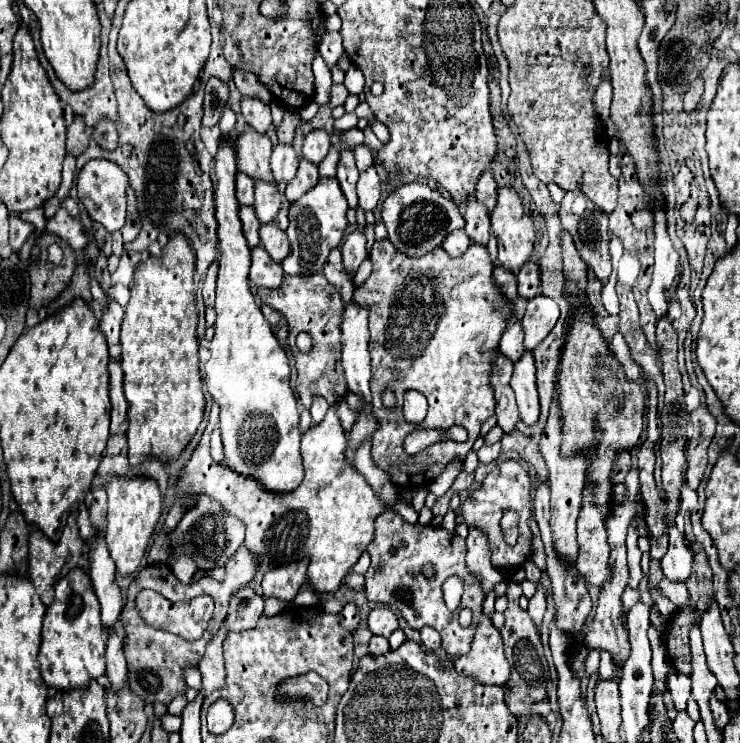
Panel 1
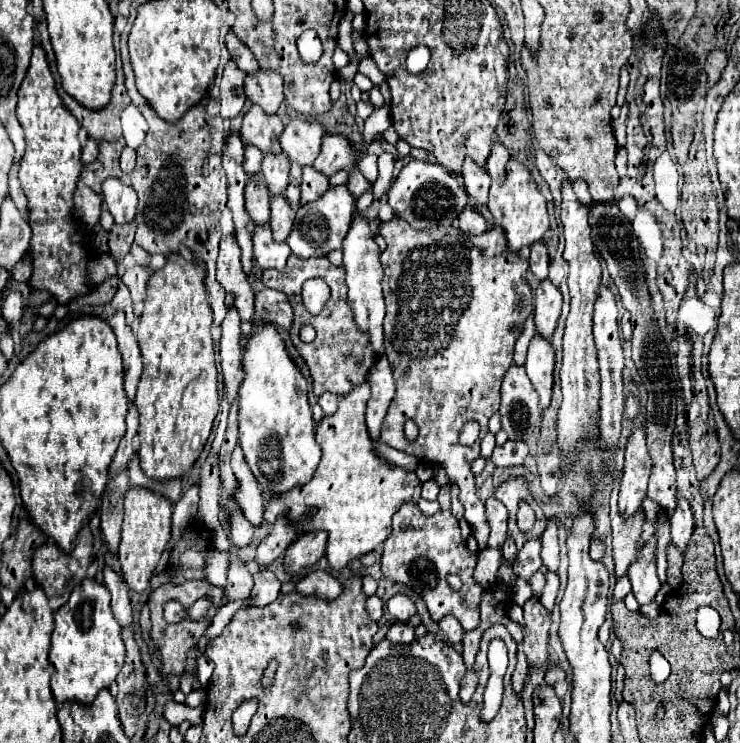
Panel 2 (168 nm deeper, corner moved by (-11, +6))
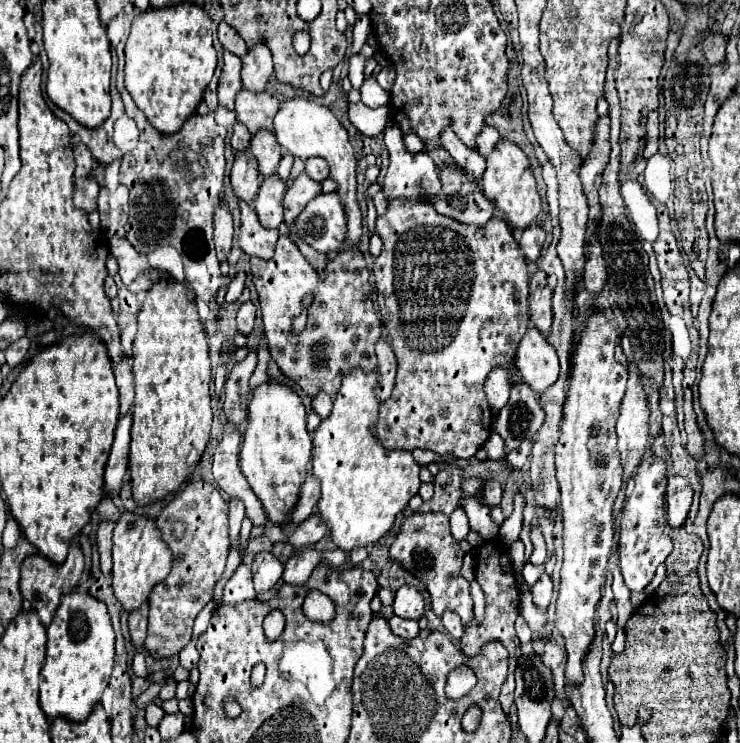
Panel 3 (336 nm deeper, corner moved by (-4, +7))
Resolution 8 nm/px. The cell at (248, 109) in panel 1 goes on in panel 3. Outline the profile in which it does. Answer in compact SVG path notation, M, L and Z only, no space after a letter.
M258 43L256 47L248 49L248 53L242 57L244 89L266 91L272 71L274 71L272 55L270 55L270 49L264 43Z

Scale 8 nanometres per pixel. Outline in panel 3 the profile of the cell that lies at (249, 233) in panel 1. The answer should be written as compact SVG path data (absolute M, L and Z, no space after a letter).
M238 151L234 155L234 165L230 171L230 181L238 199L252 205L260 189L260 173L256 159L248 151Z

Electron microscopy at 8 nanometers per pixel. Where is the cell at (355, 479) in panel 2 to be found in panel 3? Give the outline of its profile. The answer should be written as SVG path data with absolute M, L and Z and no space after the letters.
M354 369L352 373L348 373L346 377L344 377L344 381L342 381L342 387L340 387L340 391L336 393L336 397L334 397L334 409L332 409L332 413L320 423L320 427L316 429L316 433L314 433L314 449L312 449L312 465L314 465L314 477L318 477L320 481L322 481L322 497L320 497L320 503L318 503L318 513L324 517L324 521L326 521L326 525L330 527L330 533L332 533L332 541L342 549L342 551L350 551L352 547L364 547L364 545L368 545L368 543L376 543L382 535L386 535L390 529L392 529L392 525L394 525L394 521L396 521L396 515L398 513L402 513L404 509L406 509L406 505L408 505L408 501L418 493L418 487L420 487L420 465L414 461L414 457L410 455L410 451L388 451L384 445L382 445L382 441L376 437L376 419L378 419L378 407L380 407L380 401L376 399L376 393L374 393L374 389L376 389L376 385L378 385L378 373L376 371L370 371L370 373L366 373L366 371L362 371L362 369Z

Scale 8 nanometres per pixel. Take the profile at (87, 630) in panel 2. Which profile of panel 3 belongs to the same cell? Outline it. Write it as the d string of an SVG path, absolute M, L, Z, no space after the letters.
M72 591L64 595L48 627L46 663L40 671L40 707L44 715L48 719L64 717L66 721L84 721L90 709L100 701L102 691L108 687L112 665L114 665L114 629L106 605L82 591Z

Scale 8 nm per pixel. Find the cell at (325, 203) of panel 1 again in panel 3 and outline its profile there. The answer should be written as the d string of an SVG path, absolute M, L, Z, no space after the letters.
M322 193L312 199L296 225L304 241L316 251L338 251L346 239L346 211L338 193Z

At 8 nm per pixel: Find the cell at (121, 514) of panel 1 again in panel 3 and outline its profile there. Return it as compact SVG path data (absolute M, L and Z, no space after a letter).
M122 513L122 517L116 523L114 529L114 545L112 545L112 589L118 603L130 613L138 609L142 603L148 601L152 589L164 581L172 567L172 553L162 543L160 531L156 529L156 523L152 519L134 515L134 513Z

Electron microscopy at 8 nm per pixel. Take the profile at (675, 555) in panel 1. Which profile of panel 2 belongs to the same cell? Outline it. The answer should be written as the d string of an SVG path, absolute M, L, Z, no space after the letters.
M677 496L677 508L675 508L675 514L671 516L671 536L673 536L673 544L681 552L685 552L689 548L693 530L695 530L695 520L693 520L691 506L685 498Z

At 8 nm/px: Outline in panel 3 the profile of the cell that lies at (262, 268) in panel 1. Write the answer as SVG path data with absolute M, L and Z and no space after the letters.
M240 201L240 235L238 235L238 245L240 249L250 255L250 257L260 257L260 259L268 259L274 253L274 245L278 241L278 231L270 231L264 229L254 213L254 209Z

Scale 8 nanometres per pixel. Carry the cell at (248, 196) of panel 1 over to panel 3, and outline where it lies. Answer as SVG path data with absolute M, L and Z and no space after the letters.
M236 121L232 127L232 139L230 139L234 151L246 151L250 145L250 139L252 139L250 131L240 121Z

